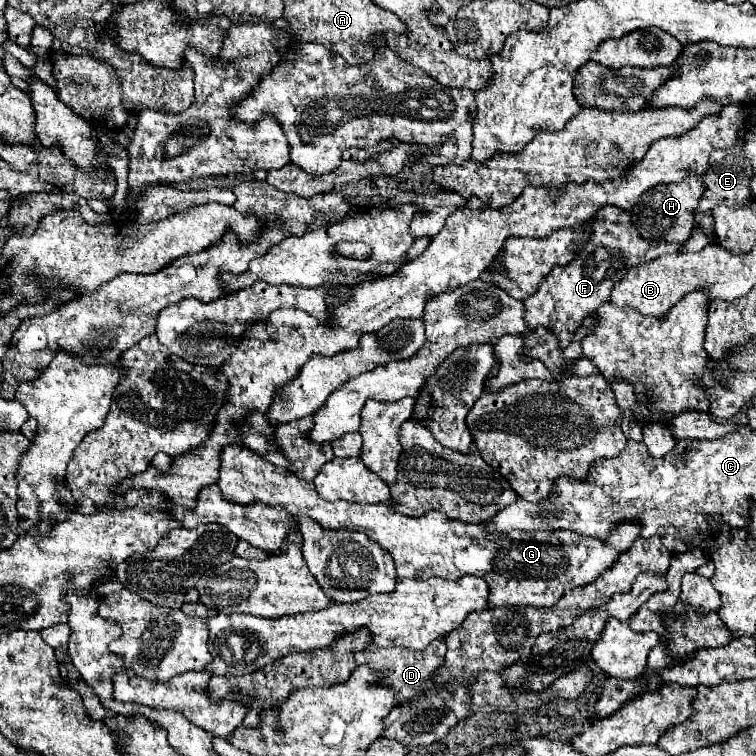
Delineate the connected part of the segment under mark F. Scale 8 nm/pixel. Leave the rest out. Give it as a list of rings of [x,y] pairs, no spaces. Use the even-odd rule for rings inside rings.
[[[606,205],[596,213],[592,237],[586,241],[578,257],[566,267],[554,267],[548,273],[548,277],[540,283],[540,289],[524,301],[526,307],[524,321],[530,331],[536,331],[536,327],[540,325],[546,327],[550,333],[556,335],[560,349],[566,349],[574,337],[574,331],[582,325],[582,321],[590,313],[594,313],[600,305],[610,301],[610,291],[614,283],[620,281],[630,267],[640,265],[644,261],[652,261],[666,253],[676,253],[678,249],[680,249],[678,243],[646,241],[632,225],[628,211],[614,205]]]

